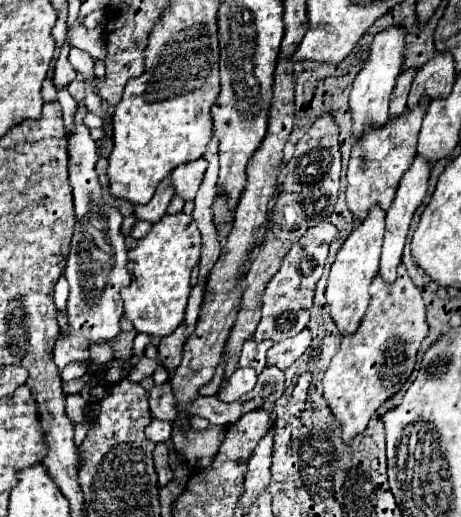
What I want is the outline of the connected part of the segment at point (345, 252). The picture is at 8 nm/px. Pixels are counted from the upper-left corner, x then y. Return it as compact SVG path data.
M371 206L367 216L353 228L349 238L339 248L335 262L329 272L329 282L325 290L325 298L331 306L333 320L337 322L337 328L341 332L355 332L365 310L369 304L369 284L373 276L379 270L379 254L381 254L381 242L385 232L385 212L381 206Z

